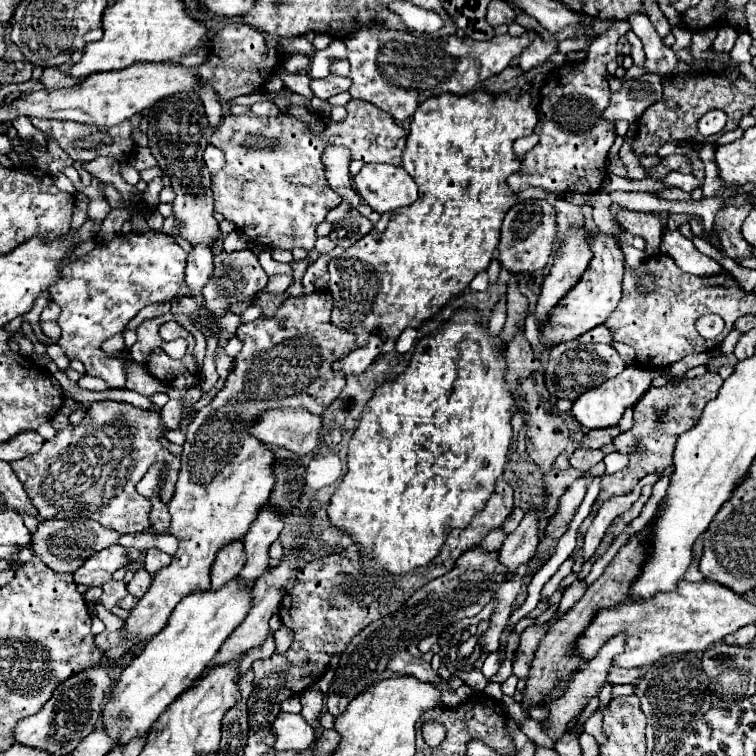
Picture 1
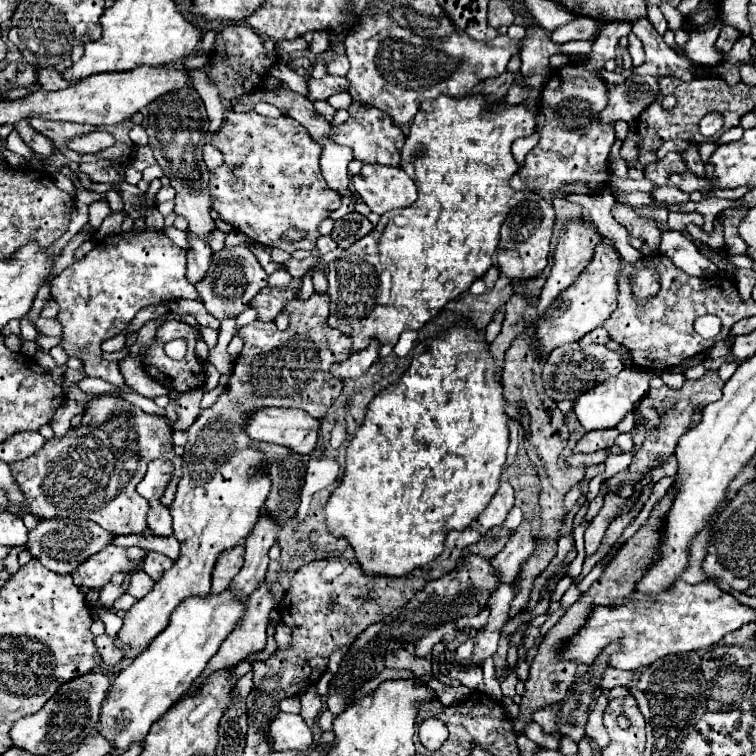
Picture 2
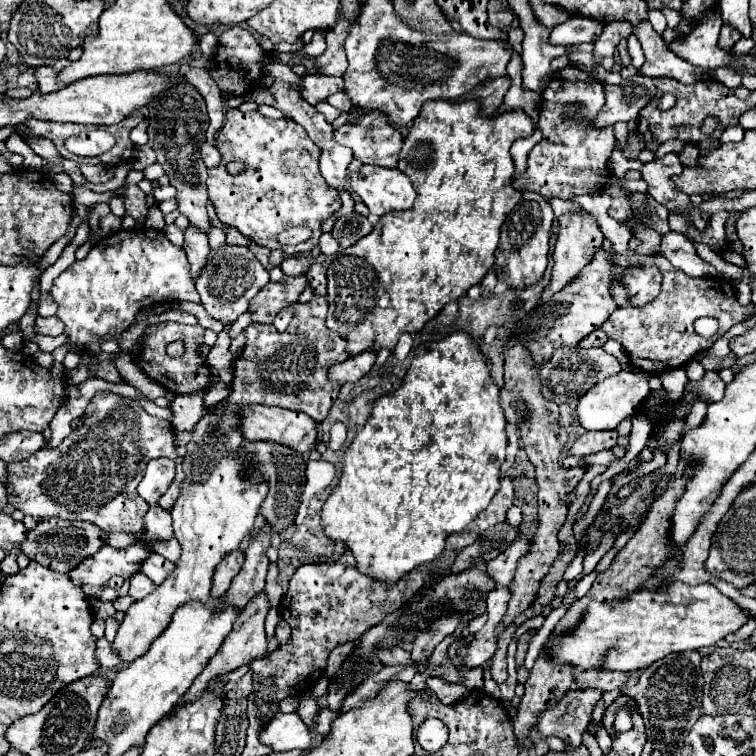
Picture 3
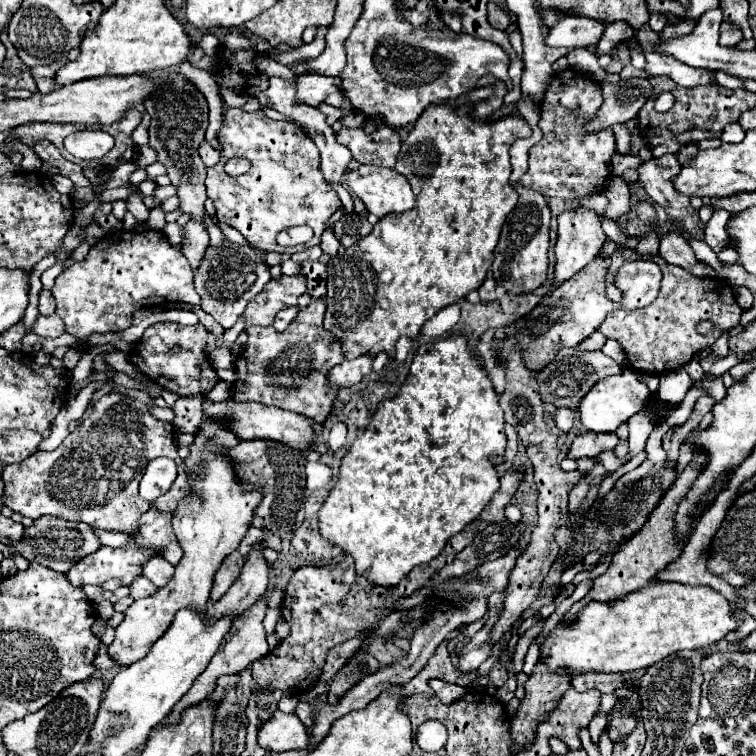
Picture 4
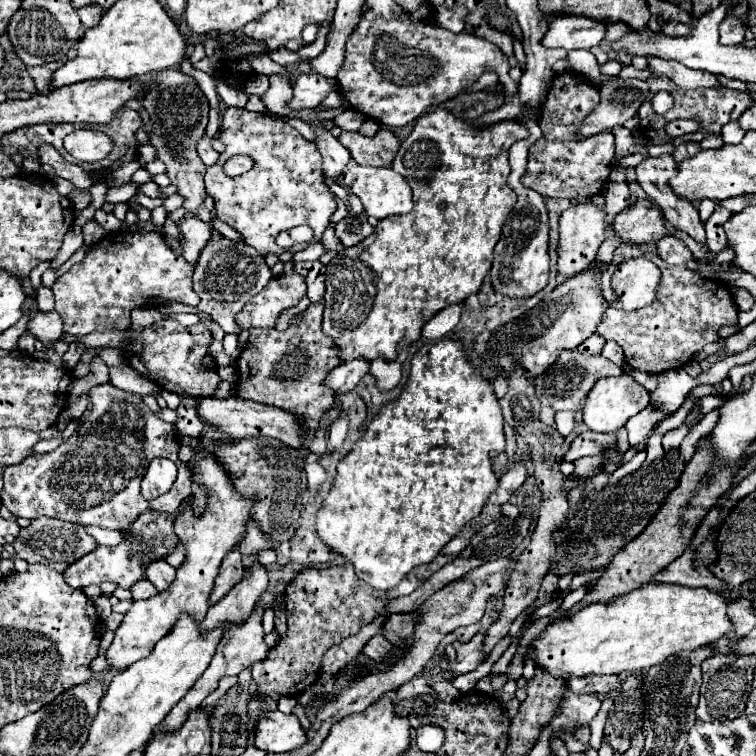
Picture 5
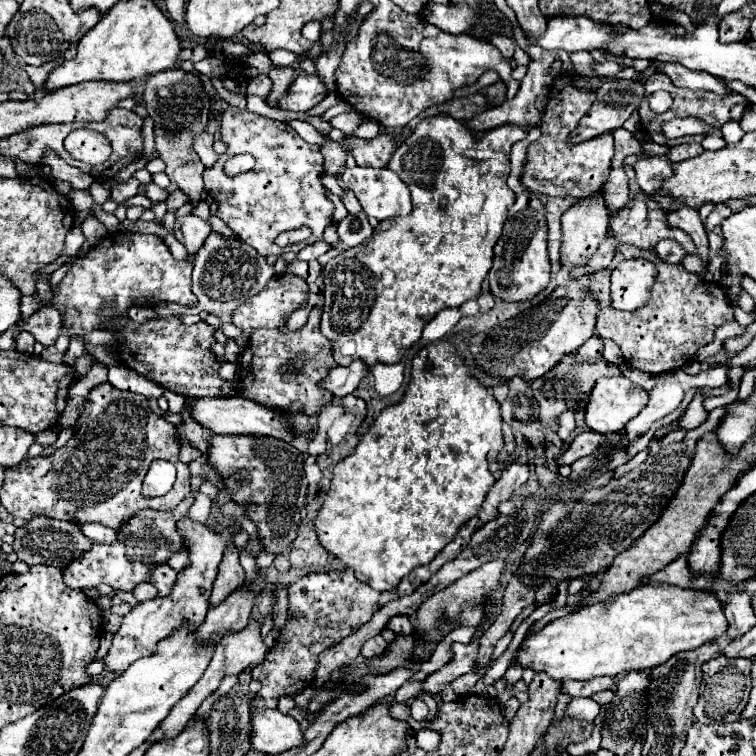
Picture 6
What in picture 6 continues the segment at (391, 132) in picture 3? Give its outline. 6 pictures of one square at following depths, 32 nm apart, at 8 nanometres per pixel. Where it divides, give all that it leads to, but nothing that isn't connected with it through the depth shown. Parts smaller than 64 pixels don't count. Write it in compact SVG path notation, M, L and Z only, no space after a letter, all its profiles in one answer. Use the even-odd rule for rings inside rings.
M378 134L374 140L362 140L348 136L346 144L352 148L352 154L360 166L370 166L370 168L380 168L384 166L392 152L396 150L396 142L388 134Z

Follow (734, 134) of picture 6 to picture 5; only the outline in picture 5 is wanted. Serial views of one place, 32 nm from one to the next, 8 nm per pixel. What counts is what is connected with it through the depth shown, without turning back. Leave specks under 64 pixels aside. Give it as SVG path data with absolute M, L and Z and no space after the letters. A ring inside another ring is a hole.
M728 122L722 128L722 138L726 144L738 144L744 138L744 130L738 126L738 122Z

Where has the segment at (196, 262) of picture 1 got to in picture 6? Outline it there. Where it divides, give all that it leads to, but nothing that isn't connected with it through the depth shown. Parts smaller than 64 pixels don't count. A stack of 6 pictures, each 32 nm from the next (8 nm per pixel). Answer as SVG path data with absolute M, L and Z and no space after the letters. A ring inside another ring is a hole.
M186 214L182 218L176 218L174 232L180 232L180 242L188 250L188 262L192 262L192 256L196 254L200 244L204 244L204 240L208 238L208 232L212 232L212 228L206 220L198 218L196 214Z

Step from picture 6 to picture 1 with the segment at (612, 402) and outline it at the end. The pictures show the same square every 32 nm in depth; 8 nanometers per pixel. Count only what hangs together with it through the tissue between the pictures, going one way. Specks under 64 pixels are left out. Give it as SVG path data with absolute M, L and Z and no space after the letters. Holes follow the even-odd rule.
M628 366L624 372L620 372L618 376L602 382L596 388L586 390L572 406L572 414L576 416L576 420L582 424L582 428L586 430L594 430L594 428L610 428L616 426L620 422L620 418L624 416L626 408L636 406L638 400L644 396L644 392L650 388L652 384L652 370L648 368L638 368L638 366Z

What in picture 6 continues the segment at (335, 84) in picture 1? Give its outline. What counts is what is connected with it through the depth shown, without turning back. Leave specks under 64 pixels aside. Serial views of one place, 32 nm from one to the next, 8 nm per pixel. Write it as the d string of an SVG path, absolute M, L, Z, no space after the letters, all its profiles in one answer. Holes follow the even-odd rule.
M298 74L288 88L288 96L280 98L276 106L290 112L306 112L314 108L320 100L324 100L324 96L326 96L326 86L316 74L312 76Z

